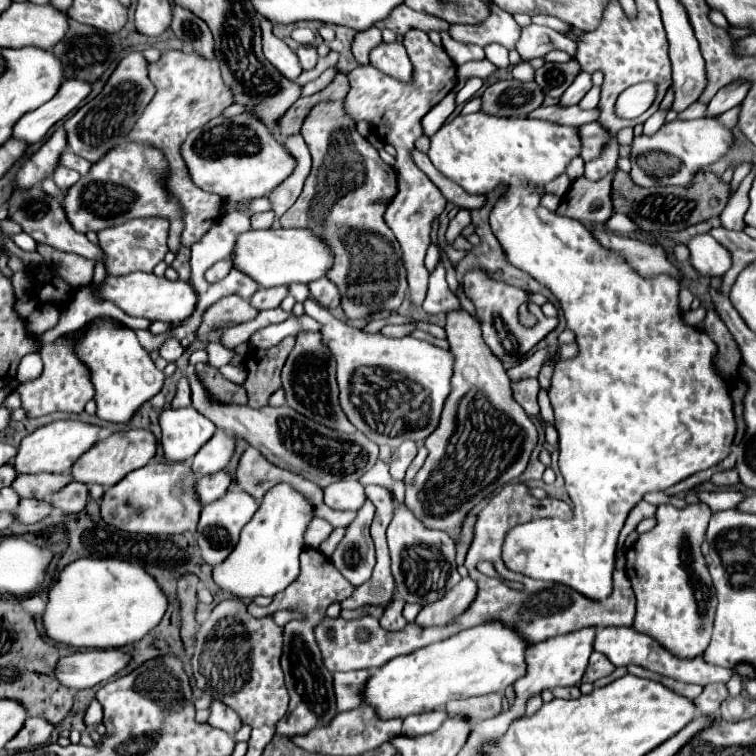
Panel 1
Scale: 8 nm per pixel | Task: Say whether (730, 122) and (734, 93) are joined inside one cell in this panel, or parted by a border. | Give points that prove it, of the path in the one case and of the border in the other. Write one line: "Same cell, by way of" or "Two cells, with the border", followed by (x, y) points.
Two cells, with the border (715, 118), (720, 114), (740, 105)

